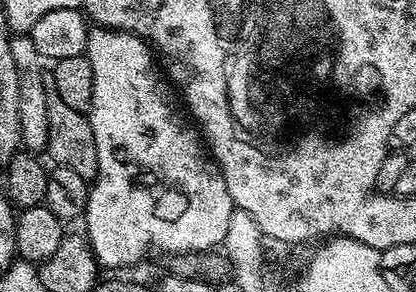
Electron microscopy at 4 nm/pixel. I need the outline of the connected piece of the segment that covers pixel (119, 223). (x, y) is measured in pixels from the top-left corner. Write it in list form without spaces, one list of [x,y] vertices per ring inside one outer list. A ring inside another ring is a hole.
[[[93,26],[89,29],[89,37],[85,43],[84,55],[88,56],[91,62],[91,74],[95,78],[95,90],[91,90],[91,106],[87,113],[91,122],[91,130],[95,138],[95,150],[97,151],[97,179],[89,190],[89,201],[85,207],[83,217],[84,235],[89,241],[91,250],[95,254],[98,265],[105,268],[125,268],[128,264],[137,264],[145,256],[145,251],[152,244],[158,244],[165,252],[172,254],[203,254],[208,250],[221,246],[227,234],[227,228],[231,223],[232,212],[235,209],[231,194],[227,190],[227,182],[223,178],[216,160],[213,159],[202,133],[187,119],[186,113],[180,107],[169,101],[169,96],[165,93],[166,81],[163,79],[163,72],[157,69],[157,64],[153,61],[155,52],[152,47],[134,32],[127,32],[115,28],[102,28]]]

